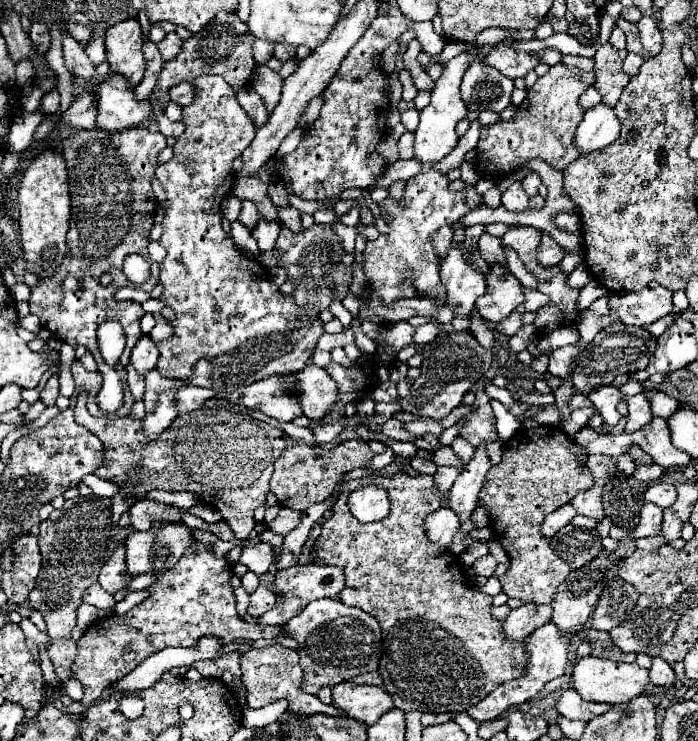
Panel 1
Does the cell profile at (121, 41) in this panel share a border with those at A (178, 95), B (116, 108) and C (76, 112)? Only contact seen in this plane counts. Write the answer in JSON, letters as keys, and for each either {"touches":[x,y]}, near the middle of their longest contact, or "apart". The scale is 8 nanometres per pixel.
{"A":"apart","B":{"touches":[123,77]},"C":"apart"}

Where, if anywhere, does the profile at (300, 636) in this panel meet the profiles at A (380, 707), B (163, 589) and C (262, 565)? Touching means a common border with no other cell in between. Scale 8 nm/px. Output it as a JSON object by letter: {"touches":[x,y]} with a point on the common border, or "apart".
{"A":{"touches":[341,682]},"B":{"touches":[286,631]},"C":"apart"}

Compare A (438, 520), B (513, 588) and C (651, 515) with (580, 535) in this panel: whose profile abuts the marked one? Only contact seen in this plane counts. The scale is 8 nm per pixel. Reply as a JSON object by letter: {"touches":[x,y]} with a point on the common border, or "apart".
{"A":"apart","B":{"touches":[558,555]},"C":"apart"}

